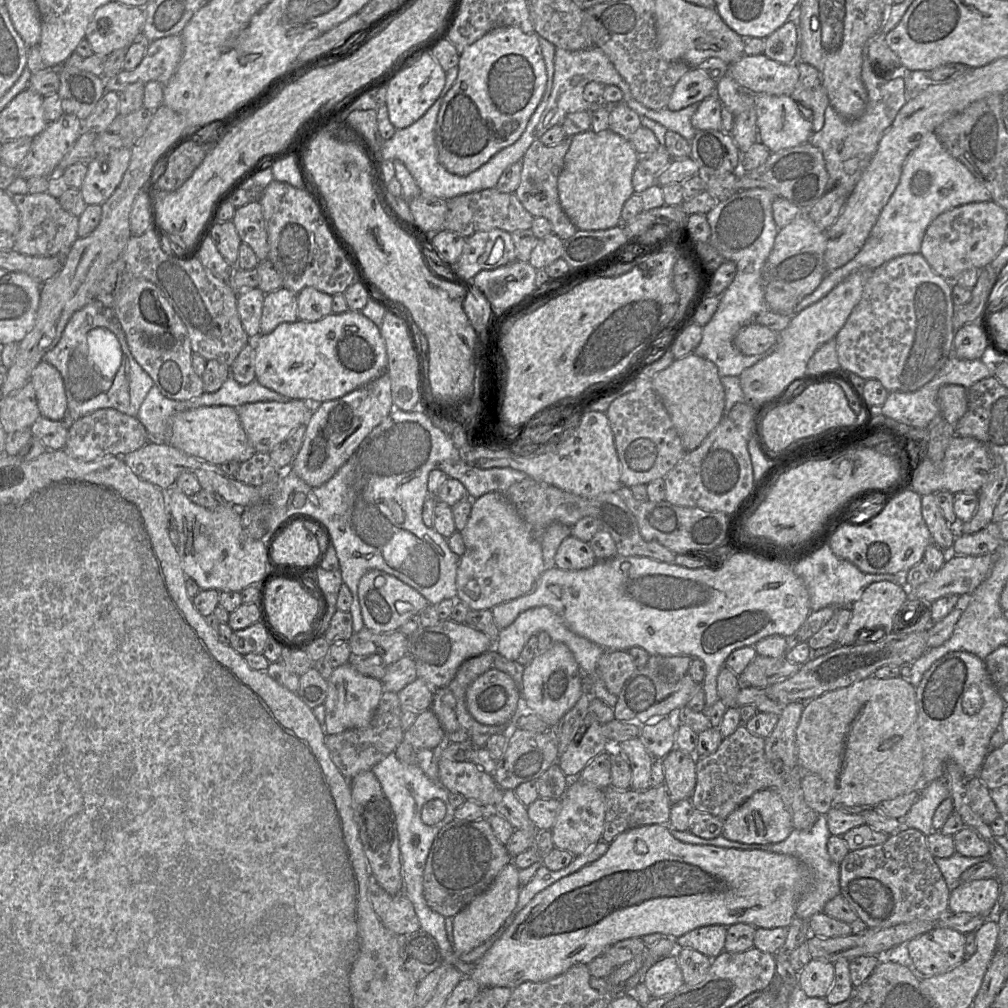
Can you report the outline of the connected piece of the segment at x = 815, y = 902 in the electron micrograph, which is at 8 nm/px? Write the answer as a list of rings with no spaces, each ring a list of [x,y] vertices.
[[[825,814],[818,816],[817,821],[810,830],[793,829],[790,835],[782,842],[774,844],[745,844],[726,839],[720,835],[713,839],[704,839],[697,837],[689,831],[678,831],[671,828],[671,835],[683,842],[692,845],[715,845],[723,848],[734,848],[742,850],[760,849],[763,851],[791,855],[799,860],[809,874],[809,885],[799,897],[795,906],[795,916],[808,921],[816,913],[823,912],[826,903],[840,894],[840,867],[835,863],[827,850],[827,842],[830,832],[827,825]]]

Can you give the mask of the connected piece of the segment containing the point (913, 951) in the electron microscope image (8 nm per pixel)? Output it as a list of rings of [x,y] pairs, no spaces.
[[[935,927],[905,945],[912,966],[932,977],[944,974],[965,960],[966,935],[956,930]]]

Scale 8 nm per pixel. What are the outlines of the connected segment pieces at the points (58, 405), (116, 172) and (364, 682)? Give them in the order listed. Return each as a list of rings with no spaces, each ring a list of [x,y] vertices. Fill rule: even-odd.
[[[42,360],[32,371],[37,404],[42,417],[62,421],[67,412],[67,398],[62,375]]]
[[[131,149],[104,152],[87,164],[80,191],[87,205],[101,205],[116,190],[130,163]]]
[[[349,663],[333,669],[327,679],[328,692],[325,706],[325,734],[339,734],[349,729],[365,728],[369,725],[384,692],[382,682],[362,675]]]

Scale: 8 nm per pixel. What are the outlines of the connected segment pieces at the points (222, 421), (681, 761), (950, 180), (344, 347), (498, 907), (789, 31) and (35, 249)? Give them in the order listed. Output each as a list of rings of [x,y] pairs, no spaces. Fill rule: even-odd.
[[[203,406],[181,411],[170,418],[170,428],[169,445],[215,465],[230,460],[242,463],[256,453],[246,436],[235,407]]]
[[[674,748],[662,760],[665,786],[671,804],[690,799],[697,780],[697,758]]]
[[[926,133],[905,160],[899,183],[861,250],[842,267],[826,273],[816,290],[796,305],[793,314],[818,302],[849,275],[859,270],[875,269],[893,258],[920,253],[926,229],[940,214],[964,204],[990,200],[991,195],[985,186],[942,146],[936,134]]]
[[[348,309],[341,314],[331,313],[315,322],[303,320],[284,322],[271,333],[261,334],[253,340],[255,341],[256,380],[289,400],[304,400],[312,403],[335,400],[367,384],[386,371],[387,354],[380,329],[361,311]]]
[[[513,863],[507,864],[483,893],[454,916],[453,950],[455,957],[469,953],[495,936],[513,914],[522,887],[519,882],[519,870]]]
[[[788,20],[765,39],[764,54],[779,63],[792,63],[796,52],[797,31]]]
[[[48,193],[16,194],[12,196],[20,217],[20,227],[14,236],[14,249],[28,256],[49,257],[67,253],[78,237],[79,217],[65,211],[58,199]]]

